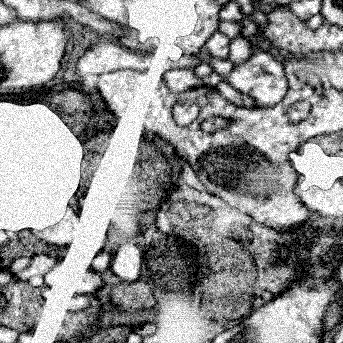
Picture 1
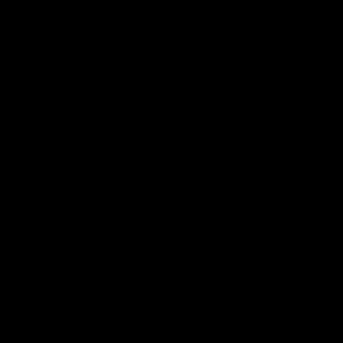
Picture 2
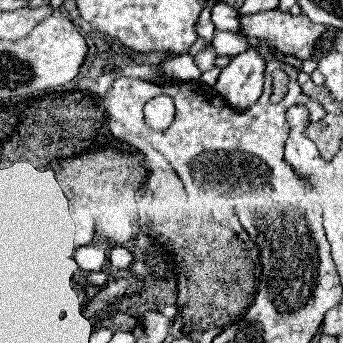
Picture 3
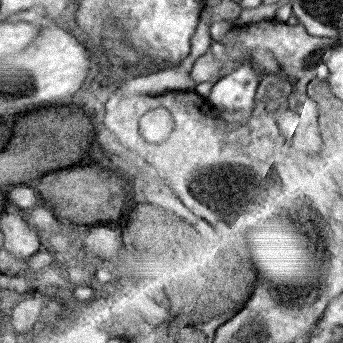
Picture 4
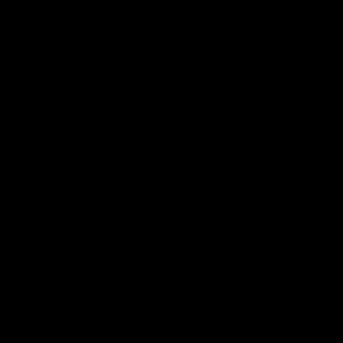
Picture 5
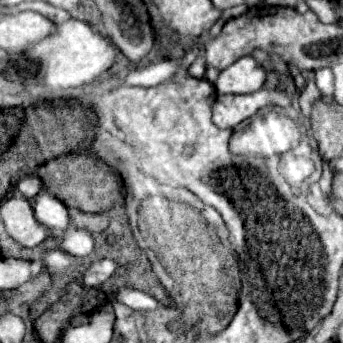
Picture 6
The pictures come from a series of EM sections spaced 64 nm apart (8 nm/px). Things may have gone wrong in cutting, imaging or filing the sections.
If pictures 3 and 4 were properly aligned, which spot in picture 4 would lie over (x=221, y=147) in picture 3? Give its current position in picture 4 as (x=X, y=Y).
(x=217, y=159)

